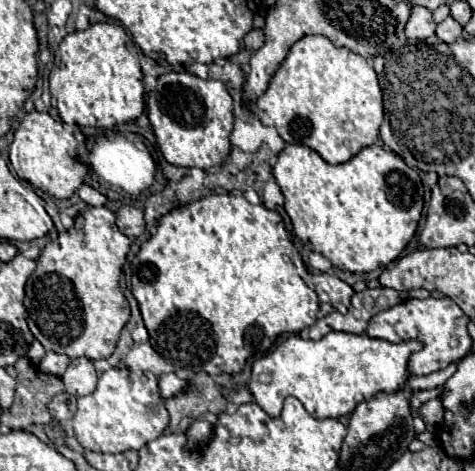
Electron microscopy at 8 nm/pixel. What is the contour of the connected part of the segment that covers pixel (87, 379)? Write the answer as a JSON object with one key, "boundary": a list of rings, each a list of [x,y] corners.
{"boundary":[[[74,358],[62,376],[66,384],[66,392],[72,396],[86,396],[94,392],[96,386],[96,370],[88,358]]]}

